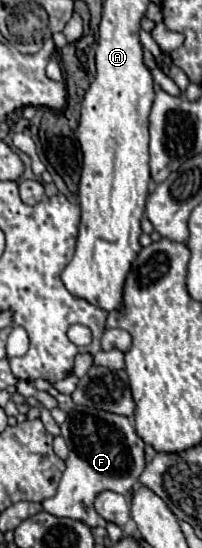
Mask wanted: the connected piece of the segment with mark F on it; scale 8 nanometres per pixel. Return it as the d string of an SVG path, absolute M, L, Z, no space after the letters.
M77 406L67 416L67 422L61 424L61 436L69 448L69 458L65 462L67 468L57 494L43 502L43 510L59 518L81 520L87 526L105 526L107 522L97 516L93 500L103 490L127 494L139 482L145 468L145 444L137 436L129 418L87 406Z

